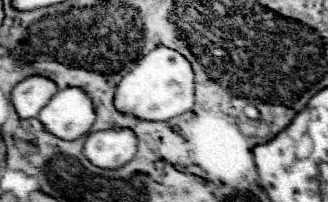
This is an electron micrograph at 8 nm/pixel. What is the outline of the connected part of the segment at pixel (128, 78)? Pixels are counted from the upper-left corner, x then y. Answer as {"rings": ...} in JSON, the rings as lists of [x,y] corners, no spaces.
{"rings":[[[155,47],[147,53],[133,71],[129,71],[117,85],[115,105],[119,111],[137,115],[139,119],[149,121],[167,121],[175,115],[189,111],[195,103],[195,71],[191,63],[175,49]]]}

